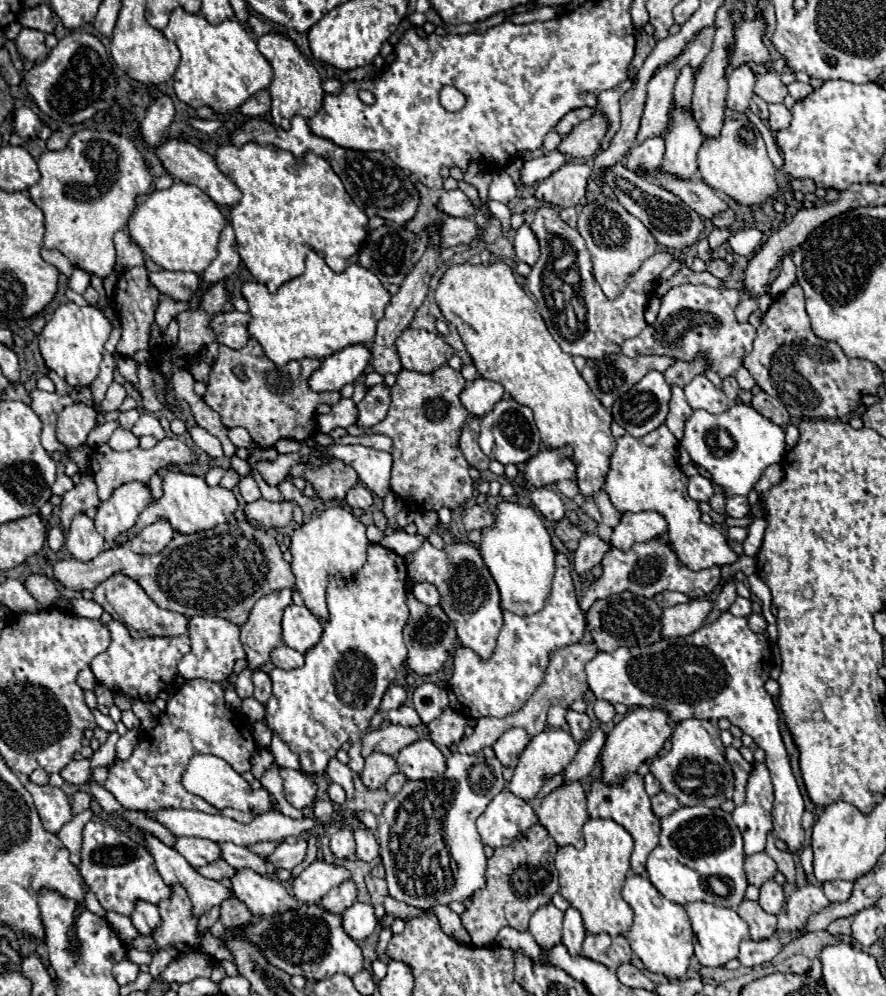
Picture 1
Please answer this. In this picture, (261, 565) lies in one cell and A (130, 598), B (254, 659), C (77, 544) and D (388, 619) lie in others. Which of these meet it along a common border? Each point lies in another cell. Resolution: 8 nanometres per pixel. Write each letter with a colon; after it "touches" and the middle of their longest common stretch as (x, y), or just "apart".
A: touches (144, 591)
B: touches (260, 598)
C: touches (89, 559)
D: apart

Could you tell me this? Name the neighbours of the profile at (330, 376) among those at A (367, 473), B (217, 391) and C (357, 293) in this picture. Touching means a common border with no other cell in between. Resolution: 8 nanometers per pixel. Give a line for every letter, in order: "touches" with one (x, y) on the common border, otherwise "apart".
A: apart
B: touches (318, 390)
C: touches (344, 348)

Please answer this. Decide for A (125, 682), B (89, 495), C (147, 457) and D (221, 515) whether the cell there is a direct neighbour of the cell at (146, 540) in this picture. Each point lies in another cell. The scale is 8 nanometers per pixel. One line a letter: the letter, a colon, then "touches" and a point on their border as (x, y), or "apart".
A: apart
B: apart
C: apart
D: touches (150, 524)

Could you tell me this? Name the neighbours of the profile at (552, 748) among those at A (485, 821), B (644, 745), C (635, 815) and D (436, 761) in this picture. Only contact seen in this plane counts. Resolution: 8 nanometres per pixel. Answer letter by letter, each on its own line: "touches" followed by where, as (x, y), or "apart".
A: touches (515, 795)
B: apart
C: apart
D: apart

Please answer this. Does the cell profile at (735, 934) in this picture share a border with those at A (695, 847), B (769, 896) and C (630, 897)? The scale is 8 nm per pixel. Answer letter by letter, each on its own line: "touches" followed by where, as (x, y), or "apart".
A: touches (710, 902)
B: apart
C: touches (691, 929)

